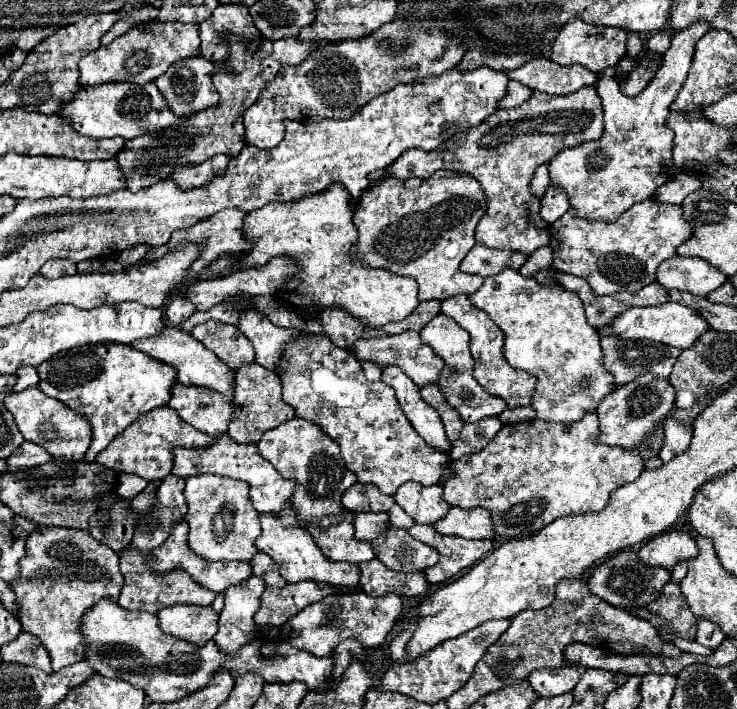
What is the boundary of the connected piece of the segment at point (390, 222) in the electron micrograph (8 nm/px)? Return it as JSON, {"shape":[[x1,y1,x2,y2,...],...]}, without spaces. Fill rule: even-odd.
{"shape":[[437,171,433,177,423,181,421,187,417,189,407,189,401,181,393,177,385,177,369,185,369,189,359,197,357,207,361,207,361,213,357,211,353,215,353,223,359,229,359,243,351,249,351,253,359,255,369,267,385,267,397,275,417,279,419,301,429,301,429,299,443,301,455,295,475,293,481,287,483,283,481,277,473,277,469,273,459,271,463,257,475,245,475,237,473,237,475,227,487,211,485,193,481,185,475,181,475,177,467,173]]}

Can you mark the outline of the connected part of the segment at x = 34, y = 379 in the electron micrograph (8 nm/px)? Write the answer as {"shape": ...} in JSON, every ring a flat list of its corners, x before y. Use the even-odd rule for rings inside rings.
{"shape":[[21,367,17,371,17,383,13,385,11,391,23,391,27,387,33,387,33,385,39,385,39,375,37,375,37,369,35,367]]}

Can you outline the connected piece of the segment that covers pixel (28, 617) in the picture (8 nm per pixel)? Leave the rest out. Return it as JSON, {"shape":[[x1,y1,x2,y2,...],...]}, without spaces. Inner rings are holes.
{"shape":[[39,527,39,531,31,533,27,539,27,555,21,559,21,581,17,581,17,585,11,587,17,595,17,603,21,605,19,621,23,625,23,631,29,631,41,639,41,643,51,655,53,671,59,671,77,661,83,661,85,647,79,631,81,617,99,599,103,597,117,599,123,587,123,575,119,571,119,555,107,545,93,539,91,533,81,529,65,529,65,527,61,529]]}

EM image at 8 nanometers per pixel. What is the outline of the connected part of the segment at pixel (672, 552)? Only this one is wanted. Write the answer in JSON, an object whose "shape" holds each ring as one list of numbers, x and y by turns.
{"shape":[[673,527,643,543,637,555,645,565,661,565,665,569,673,569,673,565,677,565,683,559,691,559,697,553,699,549,695,537,689,531]]}

